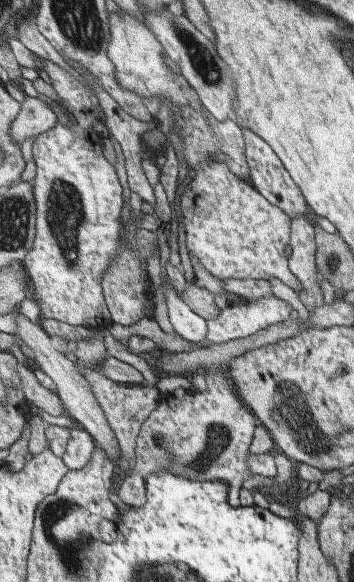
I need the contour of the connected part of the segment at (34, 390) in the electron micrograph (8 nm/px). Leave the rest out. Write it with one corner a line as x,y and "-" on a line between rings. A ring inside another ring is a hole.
27,364
25,366
20,365
20,370
23,376
24,393
30,403
34,403
34,405
52,416
71,416
62,401
62,397
57,392
47,389
41,383
41,373
31,371
27,368

